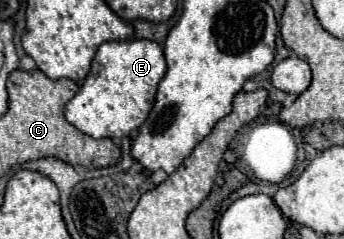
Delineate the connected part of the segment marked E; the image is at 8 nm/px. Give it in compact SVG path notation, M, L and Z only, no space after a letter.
M152 40L104 42L94 60L90 74L82 82L76 96L64 106L66 120L92 138L124 138L146 120L158 82L166 72L162 48Z

